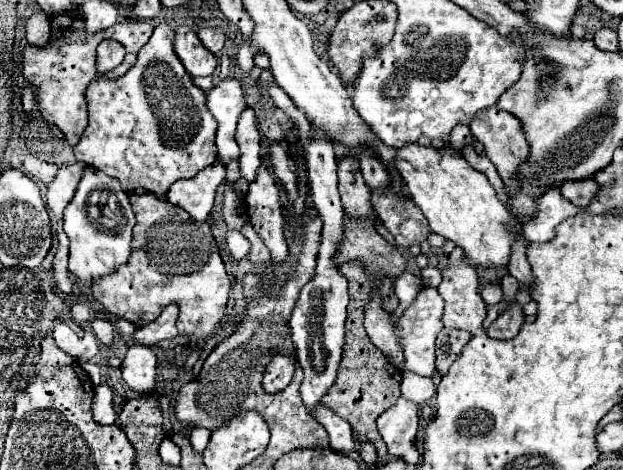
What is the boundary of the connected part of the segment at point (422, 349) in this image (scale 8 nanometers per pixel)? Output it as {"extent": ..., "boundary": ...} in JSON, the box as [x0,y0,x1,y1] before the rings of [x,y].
{"extent":[396,287,443,377],"boundary":[[[423,287],[419,291],[419,295],[415,297],[415,301],[405,309],[405,313],[401,315],[401,319],[396,324],[399,343],[401,343],[403,355],[405,355],[403,367],[407,371],[413,371],[423,377],[433,377],[433,373],[435,373],[435,335],[443,327],[441,317],[443,317],[443,299],[439,297],[439,293],[433,287]]]}

